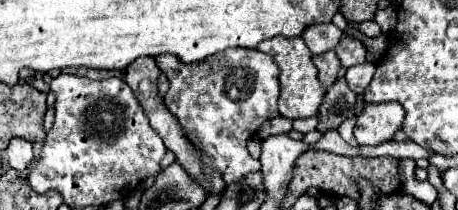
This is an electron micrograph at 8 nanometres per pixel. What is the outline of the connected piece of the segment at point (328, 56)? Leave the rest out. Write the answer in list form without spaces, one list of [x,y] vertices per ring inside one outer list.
[[[328,50],[326,54],[318,54],[314,56],[314,66],[318,68],[318,78],[320,82],[324,82],[324,86],[332,86],[332,82],[336,80],[336,74],[340,70],[340,60],[336,56],[334,50]]]

